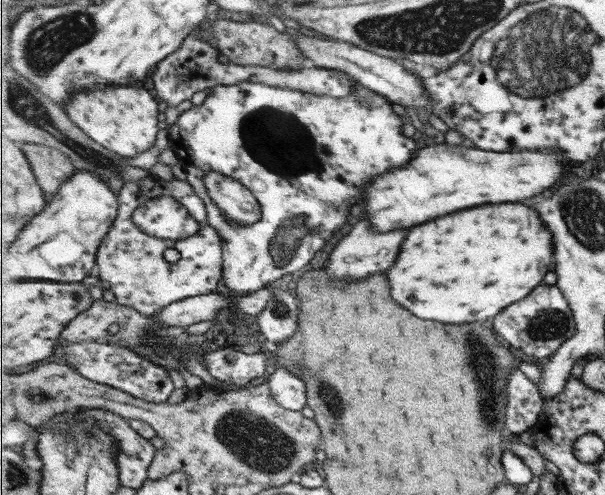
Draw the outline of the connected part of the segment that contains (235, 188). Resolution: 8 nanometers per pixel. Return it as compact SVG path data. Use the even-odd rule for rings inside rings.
M218 172L204 176L212 199L230 221L240 225L254 225L262 219L262 204L248 186Z

